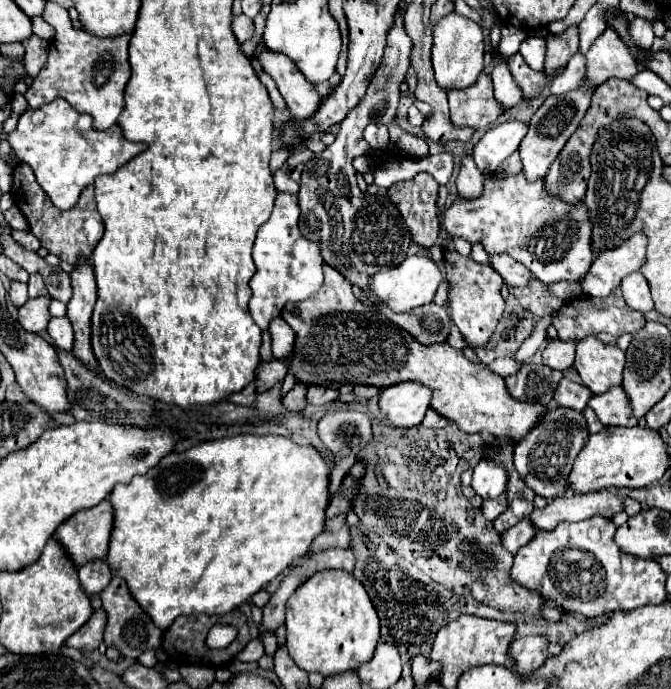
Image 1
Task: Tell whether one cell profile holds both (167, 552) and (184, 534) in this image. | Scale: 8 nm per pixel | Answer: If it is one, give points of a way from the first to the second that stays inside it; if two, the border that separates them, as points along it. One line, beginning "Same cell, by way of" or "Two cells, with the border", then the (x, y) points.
Same cell, by way of (180, 547)

